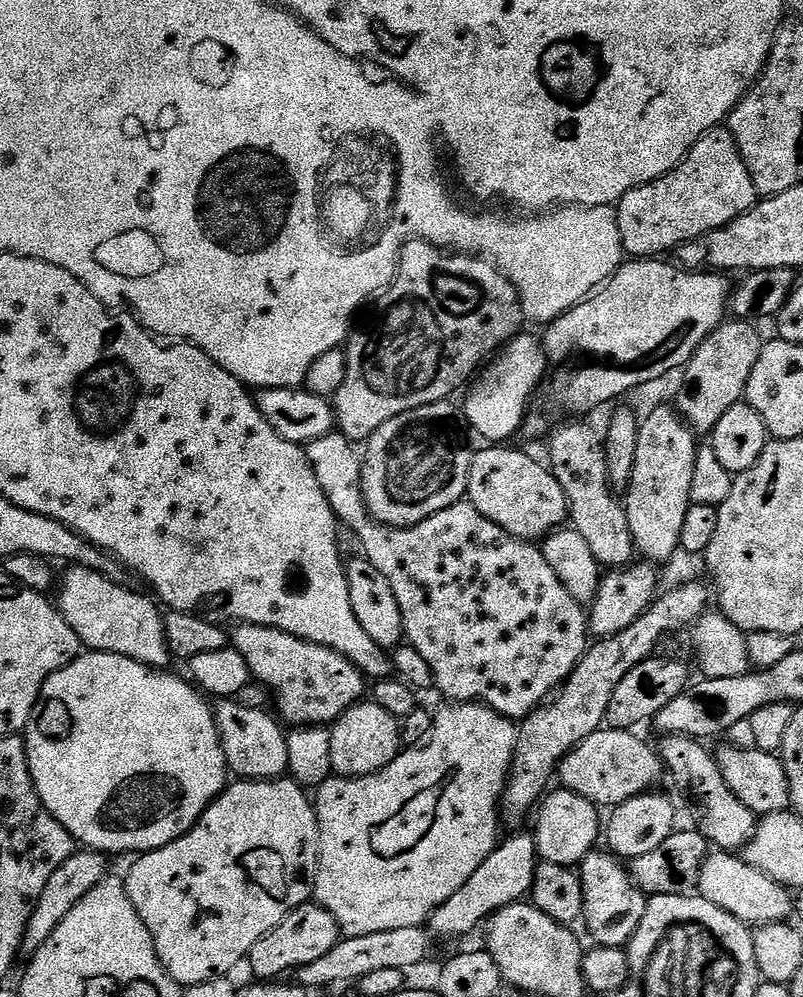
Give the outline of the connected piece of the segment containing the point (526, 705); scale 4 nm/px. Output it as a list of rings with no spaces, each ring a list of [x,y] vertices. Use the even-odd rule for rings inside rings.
[[[338,430],[310,442],[306,446],[308,461],[318,478],[318,486],[326,494],[330,506],[334,510],[337,521],[344,524],[356,535],[356,540],[360,543],[363,559],[369,560],[374,567],[385,576],[386,582],[394,589],[394,598],[398,598],[398,606],[402,610],[402,626],[404,627],[405,641],[422,658],[426,658],[427,664],[432,671],[432,682],[435,691],[440,691],[444,695],[443,699],[448,702],[459,702],[461,704],[484,704],[492,708],[498,714],[502,714],[507,720],[513,722],[523,721],[524,717],[530,715],[534,709],[545,703],[568,679],[568,675],[576,669],[578,662],[584,657],[584,653],[590,647],[590,620],[586,615],[585,605],[570,598],[566,586],[558,582],[554,570],[550,570],[550,565],[546,563],[543,551],[535,543],[525,542],[514,538],[502,526],[490,522],[473,504],[461,502],[418,522],[413,528],[387,528],[385,524],[377,524],[368,513],[368,508],[364,505],[364,495],[362,494],[362,456],[357,445],[353,441],[346,439]]]

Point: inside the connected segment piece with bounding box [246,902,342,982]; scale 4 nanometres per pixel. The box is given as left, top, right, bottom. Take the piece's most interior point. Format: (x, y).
(309, 932)

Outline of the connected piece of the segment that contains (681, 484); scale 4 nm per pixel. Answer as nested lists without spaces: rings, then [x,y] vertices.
[[[675,407],[656,408],[648,417],[640,420],[634,470],[626,489],[628,497],[623,497],[622,503],[626,510],[626,518],[630,518],[630,534],[634,538],[637,553],[645,561],[656,566],[666,563],[675,552],[681,551],[682,525],[686,519],[686,510],[693,503],[690,498],[690,481],[694,479],[694,458],[698,447],[696,440],[697,433],[688,427],[688,423]]]

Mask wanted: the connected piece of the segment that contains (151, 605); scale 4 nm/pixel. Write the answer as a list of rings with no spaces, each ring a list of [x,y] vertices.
[[[72,566],[67,571],[64,581],[58,584],[58,607],[85,649],[122,654],[157,670],[167,669],[168,663],[173,663],[174,657],[168,651],[168,636],[164,633],[166,616],[151,595],[148,597],[140,592],[131,592],[123,588],[123,583],[89,568]]]

